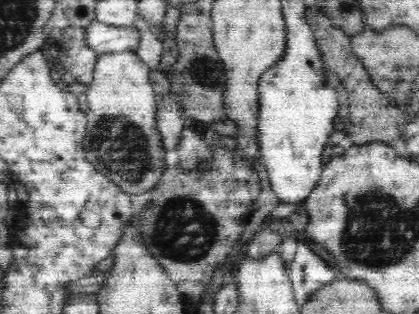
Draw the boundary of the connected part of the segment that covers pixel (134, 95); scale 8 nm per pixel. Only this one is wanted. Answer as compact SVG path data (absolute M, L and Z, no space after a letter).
M136 51L100 55L93 71L93 80L87 86L88 109L86 110L86 135L82 145L86 159L103 175L118 185L121 191L134 198L150 192L165 172L163 135L157 129L157 93L149 81L151 70L136 54Z

